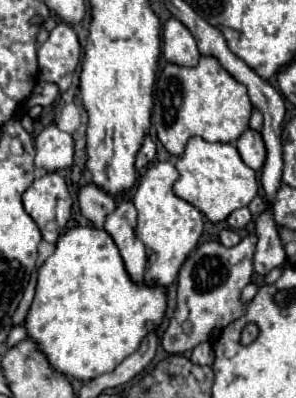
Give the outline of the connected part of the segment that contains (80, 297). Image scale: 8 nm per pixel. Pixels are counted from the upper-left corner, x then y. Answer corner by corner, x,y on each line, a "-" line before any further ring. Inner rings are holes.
73,227
65,231
55,251
45,259
37,271
35,299
25,317
27,337
47,357
47,363
67,377
79,381
93,381
103,373
113,371
127,355
139,347
139,341
151,327
159,327
167,309
167,295
161,287
137,285
129,279
119,249
105,229
95,227

